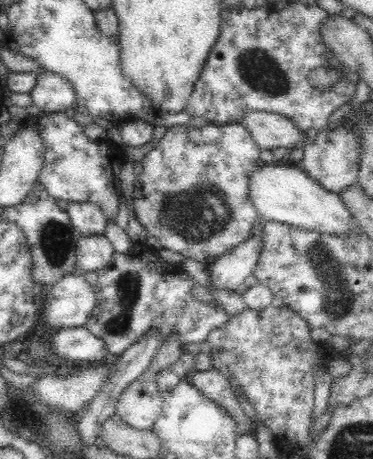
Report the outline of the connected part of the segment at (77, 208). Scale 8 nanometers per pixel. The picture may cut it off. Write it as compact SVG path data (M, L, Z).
M68 202L67 215L75 229L84 236L104 235L107 218L101 207L92 202Z

